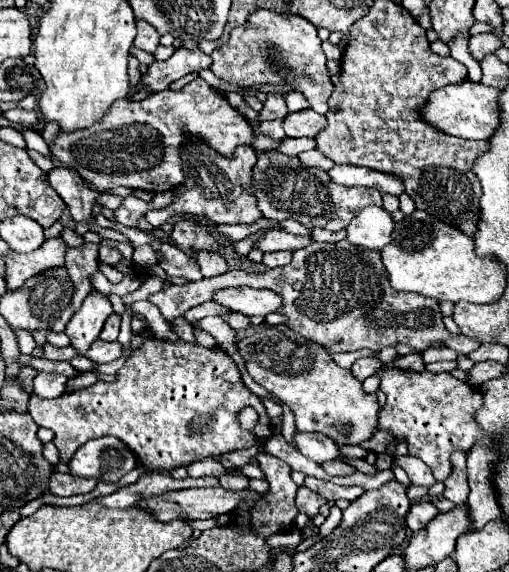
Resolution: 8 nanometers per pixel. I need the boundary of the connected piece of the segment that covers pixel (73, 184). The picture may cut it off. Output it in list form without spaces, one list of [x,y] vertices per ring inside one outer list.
[[[54,167],[48,173],[48,183],[62,197],[62,201],[68,205],[70,215],[76,223],[88,223],[90,231],[98,233],[100,237],[130,243],[119,231],[104,229],[96,225],[96,221],[92,219],[92,207],[96,203],[98,191],[86,189],[82,183],[82,177],[76,171],[66,169],[66,167]]]

